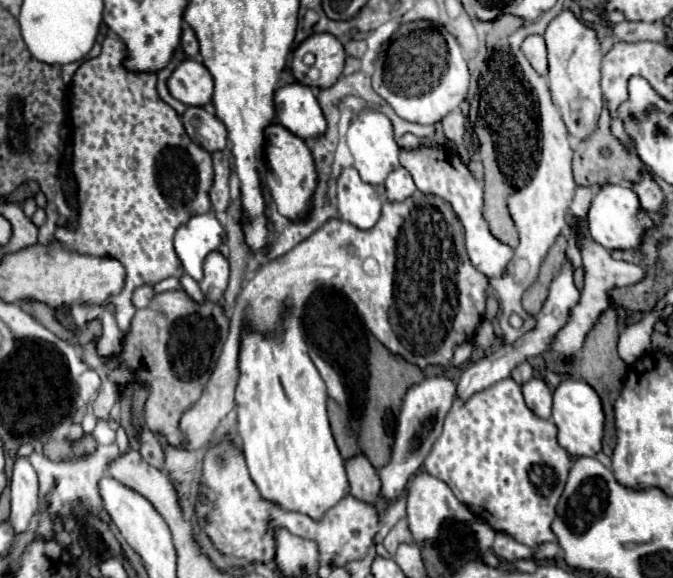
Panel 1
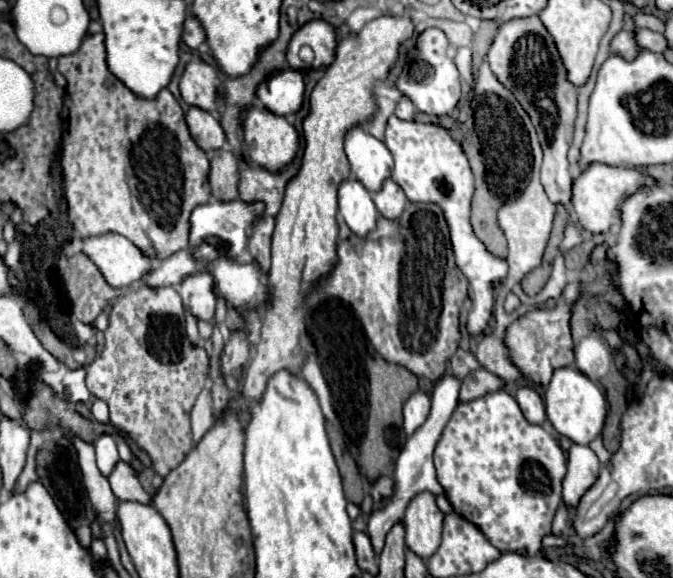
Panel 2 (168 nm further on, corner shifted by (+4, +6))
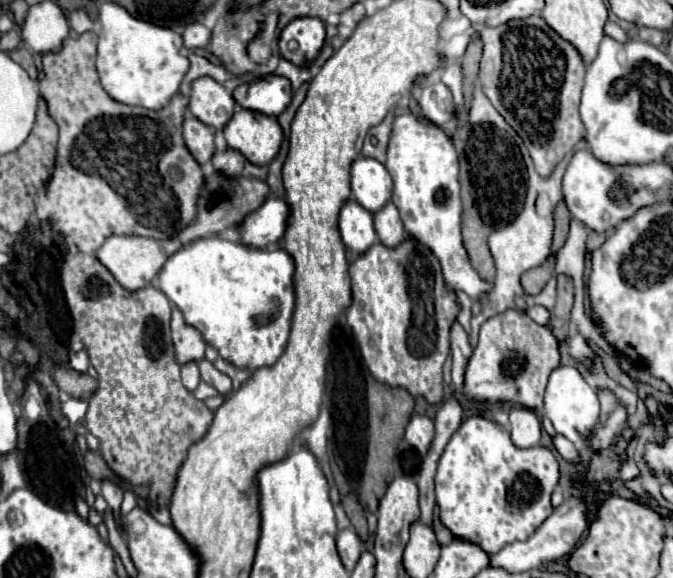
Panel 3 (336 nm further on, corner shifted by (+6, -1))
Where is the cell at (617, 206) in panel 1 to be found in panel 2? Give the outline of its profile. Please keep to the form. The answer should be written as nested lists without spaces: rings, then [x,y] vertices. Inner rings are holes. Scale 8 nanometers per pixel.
[[[592,164],[584,170],[572,186],[572,208],[578,216],[578,224],[590,234],[604,234],[612,228],[616,216],[620,218],[620,204],[640,188],[644,176],[634,168],[614,168],[606,164]]]

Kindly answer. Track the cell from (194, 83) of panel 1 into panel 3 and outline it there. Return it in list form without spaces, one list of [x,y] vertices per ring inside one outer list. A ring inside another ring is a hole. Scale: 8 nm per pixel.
[[[200,77],[192,83],[190,93],[190,111],[192,115],[208,127],[222,129],[232,113],[234,113],[234,99],[232,95],[214,79]]]

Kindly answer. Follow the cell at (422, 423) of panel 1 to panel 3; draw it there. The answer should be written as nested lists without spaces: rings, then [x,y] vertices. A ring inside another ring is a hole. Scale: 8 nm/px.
[[[412,415],[410,423],[406,427],[408,445],[418,449],[422,455],[426,455],[432,439],[434,439],[434,421],[426,415]]]

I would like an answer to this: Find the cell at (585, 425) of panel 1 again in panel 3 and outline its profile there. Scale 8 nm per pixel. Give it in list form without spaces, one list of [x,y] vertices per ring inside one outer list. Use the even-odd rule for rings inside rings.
[[[562,365],[550,373],[544,393],[544,405],[546,405],[546,417],[550,417],[556,433],[568,437],[574,443],[580,443],[586,437],[586,433],[596,425],[600,415],[600,403],[596,391],[584,381],[580,371],[572,365]]]

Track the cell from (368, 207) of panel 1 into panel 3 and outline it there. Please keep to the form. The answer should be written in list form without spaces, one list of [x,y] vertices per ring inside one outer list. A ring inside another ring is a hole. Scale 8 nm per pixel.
[[[354,199],[346,201],[340,211],[340,235],[342,243],[358,255],[366,253],[376,243],[372,215]]]

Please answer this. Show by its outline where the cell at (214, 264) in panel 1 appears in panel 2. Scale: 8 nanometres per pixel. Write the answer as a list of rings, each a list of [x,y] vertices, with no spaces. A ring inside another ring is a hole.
[[[198,272],[184,278],[178,288],[184,306],[192,310],[196,318],[210,322],[214,318],[216,308],[216,294],[214,294],[214,278],[210,272]]]

